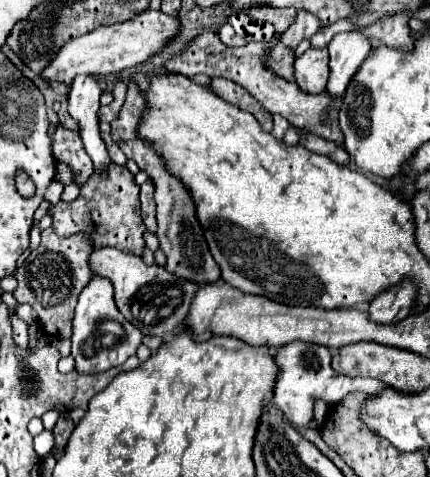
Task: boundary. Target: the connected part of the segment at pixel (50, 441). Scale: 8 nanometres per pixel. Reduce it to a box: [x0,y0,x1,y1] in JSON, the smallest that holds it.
[34,430,54,458]

